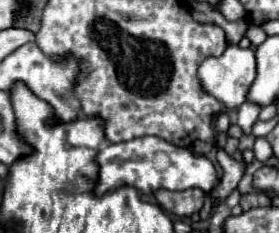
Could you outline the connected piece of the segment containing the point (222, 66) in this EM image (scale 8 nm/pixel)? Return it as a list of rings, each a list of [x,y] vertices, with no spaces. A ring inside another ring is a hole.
[[[237,44],[227,46],[227,50],[217,58],[207,58],[199,68],[203,88],[227,108],[239,108],[247,100],[255,76],[253,48],[239,48]]]

